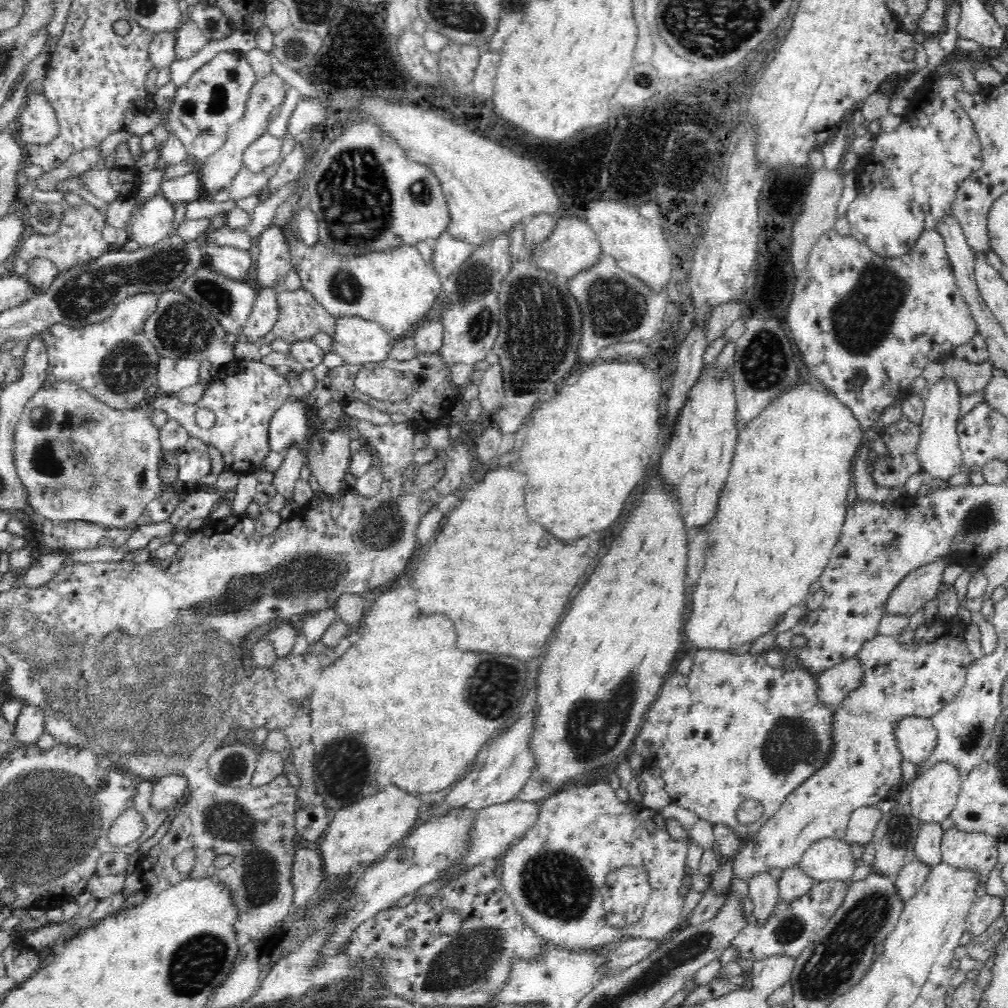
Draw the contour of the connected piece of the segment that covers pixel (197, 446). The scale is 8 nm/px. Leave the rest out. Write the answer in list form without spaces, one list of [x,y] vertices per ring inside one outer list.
[[[189,436],[182,448],[182,459],[179,461],[178,477],[183,485],[191,490],[199,489],[197,480],[210,473],[208,446],[198,437]]]

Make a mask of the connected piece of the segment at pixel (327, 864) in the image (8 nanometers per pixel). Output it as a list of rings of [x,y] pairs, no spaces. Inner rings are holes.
[[[388,786],[388,790],[376,796],[365,796],[354,804],[334,811],[324,836],[315,845],[322,859],[321,871],[324,877],[348,874],[348,850],[356,862],[377,862],[410,832],[418,817],[416,812],[419,807],[418,795],[410,796],[396,786]]]

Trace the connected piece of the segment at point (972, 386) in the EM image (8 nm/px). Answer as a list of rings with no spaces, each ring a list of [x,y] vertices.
[[[954,356],[943,363],[945,378],[956,385],[961,398],[984,390],[991,377],[991,366],[992,362],[979,365],[963,364]]]

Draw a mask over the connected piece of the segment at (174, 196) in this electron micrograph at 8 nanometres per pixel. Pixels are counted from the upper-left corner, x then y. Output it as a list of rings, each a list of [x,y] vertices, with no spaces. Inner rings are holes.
[[[198,166],[185,175],[178,175],[175,178],[161,180],[159,193],[168,202],[176,204],[180,201],[195,201],[202,198],[201,182],[199,181]]]

